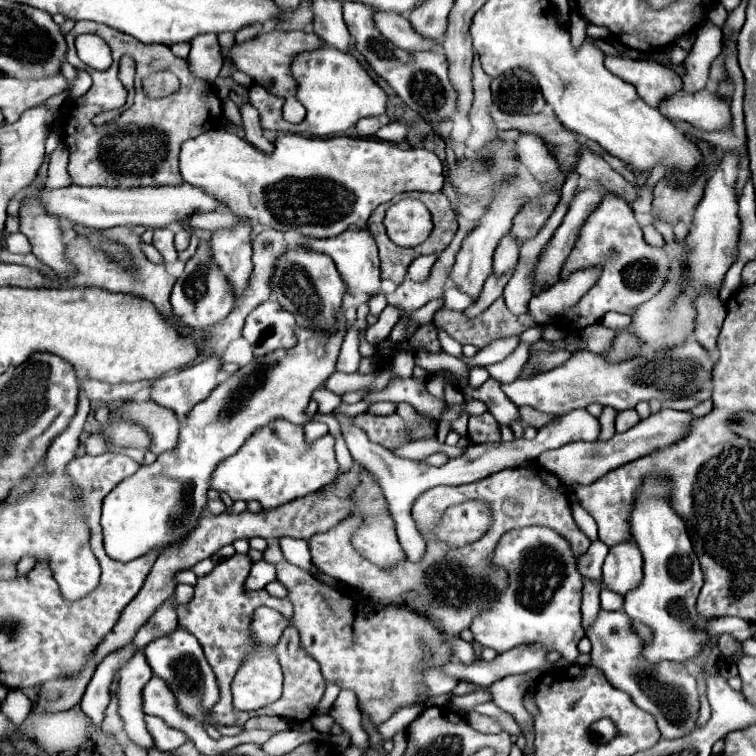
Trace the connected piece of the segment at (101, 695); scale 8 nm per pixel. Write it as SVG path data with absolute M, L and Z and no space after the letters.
M128 644L120 650L114 650L112 654L108 654L96 668L82 700L82 712L94 722L94 724L102 724L104 720L104 710L110 704L110 686L116 678L116 674L120 672L122 664L126 664L134 654L136 654L136 644Z

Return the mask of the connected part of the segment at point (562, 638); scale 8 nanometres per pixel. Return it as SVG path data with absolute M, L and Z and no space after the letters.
M528 526L520 530L506 532L494 552L494 564L508 570L508 588L500 594L498 602L492 604L494 608L480 614L472 624L474 640L486 648L494 648L498 654L518 646L540 642L550 650L558 650L570 664L576 664L578 640L584 637L582 629L582 580L576 572L576 558L570 550L570 544L556 532L544 526Z

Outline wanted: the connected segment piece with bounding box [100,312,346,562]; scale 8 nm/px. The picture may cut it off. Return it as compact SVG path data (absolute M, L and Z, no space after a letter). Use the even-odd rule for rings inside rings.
M342 312L336 314L336 330L330 334L322 334L312 328L296 328L298 344L294 348L276 350L276 352L270 352L268 356L256 358L252 364L242 366L230 380L218 384L212 390L210 398L196 404L196 408L192 408L192 412L182 420L178 446L170 452L160 454L154 464L140 466L140 470L134 476L122 480L104 498L100 524L102 524L104 546L106 546L108 556L114 560L120 560L120 562L130 562L130 560L150 552L152 548L162 550L164 546L178 542L198 524L200 512L208 500L206 490L210 486L210 478L212 478L212 472L216 470L216 466L222 460L226 460L228 456L232 456L244 444L244 440L248 440L248 436L252 436L252 432L256 428L260 428L276 418L284 418L294 424L308 424L312 418L306 416L306 406L310 402L312 392L316 388L320 388L330 378L330 374L336 370L336 360L338 360L338 352L340 352L344 334L346 334L346 318Z

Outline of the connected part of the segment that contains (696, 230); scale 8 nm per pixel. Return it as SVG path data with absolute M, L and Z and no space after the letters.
M732 150L724 152L724 158L710 174L704 196L694 212L694 222L690 226L688 242L688 268L672 268L664 288L648 302L644 302L632 316L630 328L640 336L648 350L668 348L668 344L680 344L694 330L694 304L696 292L702 288L720 288L724 272L738 258L738 240L740 240L740 218L738 218L738 198L736 198L736 178L740 156Z

